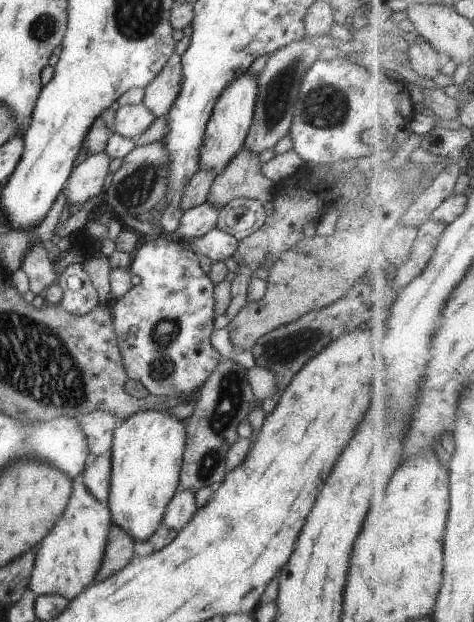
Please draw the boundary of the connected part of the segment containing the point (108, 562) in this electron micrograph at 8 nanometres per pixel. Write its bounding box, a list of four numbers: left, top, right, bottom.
[94,524,134,582]

